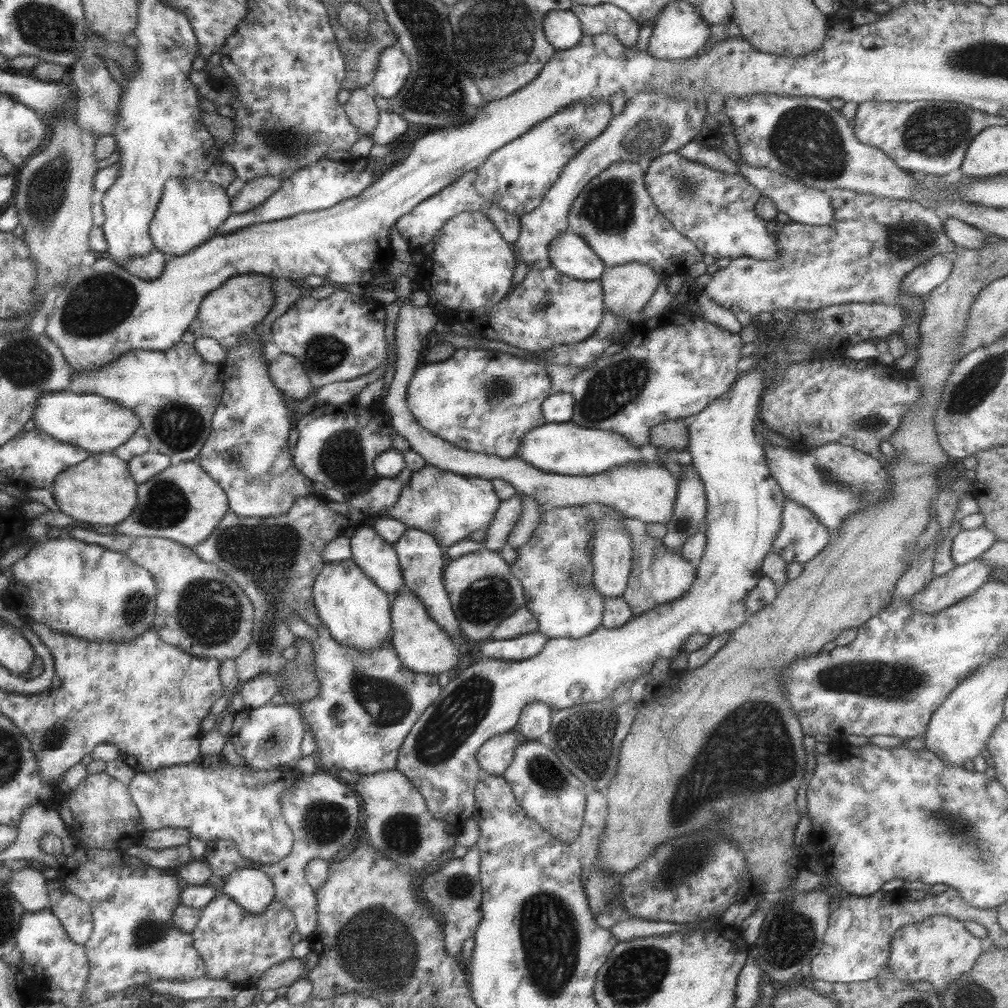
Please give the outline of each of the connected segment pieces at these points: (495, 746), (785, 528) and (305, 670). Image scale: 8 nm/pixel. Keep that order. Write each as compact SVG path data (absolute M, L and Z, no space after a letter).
M512 730L509 733L492 736L482 742L475 754L480 774L502 776L507 764L511 764L511 758L519 740L522 741Z
M785 499L772 550L786 563L805 564L828 543L828 530L800 504Z
M301 638L292 642L295 656L282 666L282 684L280 692L289 702L300 703L311 700L319 692L319 682L314 675L313 651L311 645Z

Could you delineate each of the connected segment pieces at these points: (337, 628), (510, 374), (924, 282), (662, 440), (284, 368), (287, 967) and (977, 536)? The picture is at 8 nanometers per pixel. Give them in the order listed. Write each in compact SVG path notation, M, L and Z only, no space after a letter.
M348 558L325 563L312 584L311 600L323 627L336 643L360 651L372 651L388 641L391 599Z
M456 349L447 360L430 364L415 376L419 376L419 380L415 380L415 377L408 380L404 399L412 418L421 428L461 450L499 458L508 459L515 456L525 431L529 432L544 423L540 404L551 395L549 373L541 363L510 355L504 349L501 351Z
M936 254L927 262L913 268L901 282L898 289L910 296L927 295L930 290L943 283L951 272L951 259L944 254Z
M667 420L649 431L649 444L665 450L683 451L688 445L687 421Z
M278 354L268 362L267 374L273 386L278 388L285 397L299 400L313 393L306 372L294 356Z
M289 958L283 962L271 966L256 980L255 989L257 992L262 990L275 990L279 986L289 986L299 978L303 978L305 969L300 959Z
M983 526L971 530L960 529L952 538L950 545L951 560L955 565L964 565L966 562L978 558L995 541L994 534Z

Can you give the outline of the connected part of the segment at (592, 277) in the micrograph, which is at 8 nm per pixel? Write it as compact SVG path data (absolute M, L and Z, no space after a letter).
M570 231L551 240L547 247L550 267L572 280L598 281L605 265L589 246Z

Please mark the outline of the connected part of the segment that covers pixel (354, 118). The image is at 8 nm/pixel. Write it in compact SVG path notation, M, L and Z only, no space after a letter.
M353 89L342 105L349 122L356 128L359 136L370 134L378 119L377 107L369 89Z

